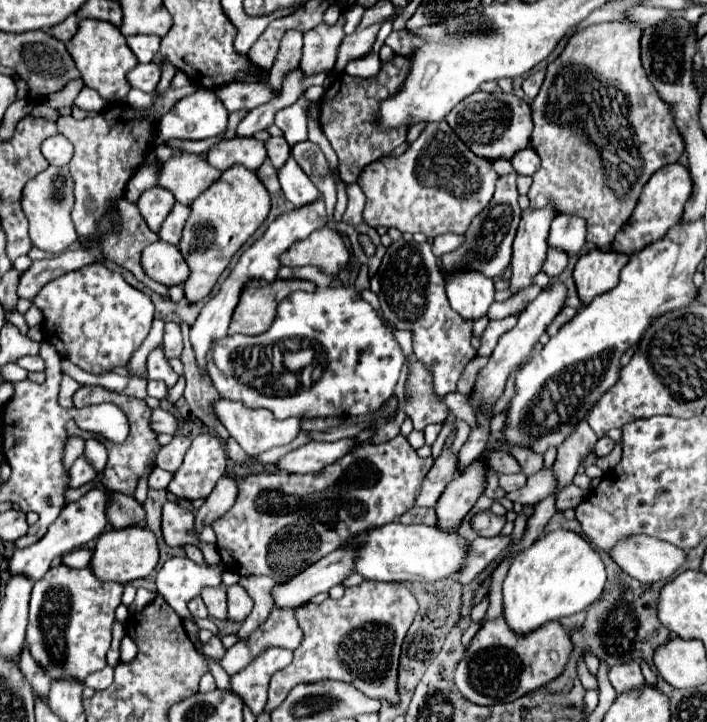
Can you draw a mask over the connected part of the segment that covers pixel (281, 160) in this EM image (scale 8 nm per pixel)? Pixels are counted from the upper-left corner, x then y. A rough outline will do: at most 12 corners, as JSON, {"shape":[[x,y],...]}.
{"shape":[[284,137],[266,141],[268,159],[280,169],[290,157]]}

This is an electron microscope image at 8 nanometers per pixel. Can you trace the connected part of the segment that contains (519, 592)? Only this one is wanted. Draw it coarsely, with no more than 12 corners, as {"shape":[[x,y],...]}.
{"shape":[[580,533],[514,557],[504,619],[524,635],[584,611],[606,567]]}

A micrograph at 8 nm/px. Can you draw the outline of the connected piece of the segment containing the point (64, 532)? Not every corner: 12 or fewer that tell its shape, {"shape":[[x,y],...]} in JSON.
{"shape":[[106,491],[68,503],[10,573],[38,581],[54,557],[102,535]]}

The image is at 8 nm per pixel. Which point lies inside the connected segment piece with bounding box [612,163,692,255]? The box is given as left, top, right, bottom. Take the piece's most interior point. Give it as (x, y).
(661, 204)

